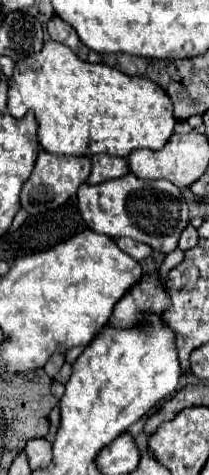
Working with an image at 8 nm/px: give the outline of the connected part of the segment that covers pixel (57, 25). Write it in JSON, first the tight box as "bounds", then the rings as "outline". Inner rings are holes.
{"bounds":[47,17,89,51],"outline":[[[53,17],[53,19],[49,21],[47,31],[49,31],[49,35],[51,35],[53,41],[61,41],[63,45],[71,47],[73,51],[89,51],[89,49],[85,49],[85,47],[81,45],[81,39],[75,35],[75,29],[73,29],[71,25],[67,25],[67,23],[65,23],[63,19],[59,19],[59,17]]]}

